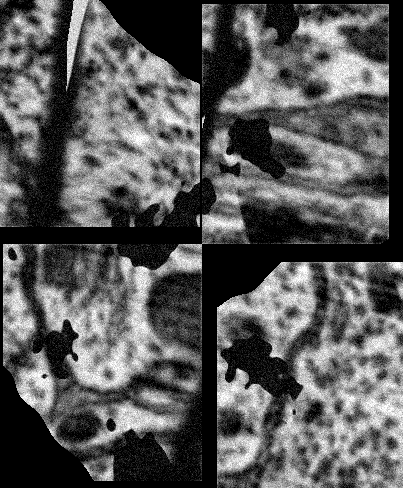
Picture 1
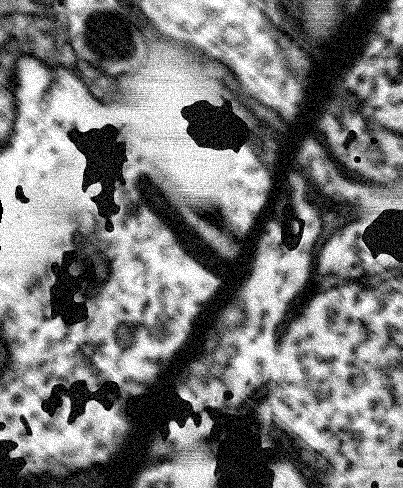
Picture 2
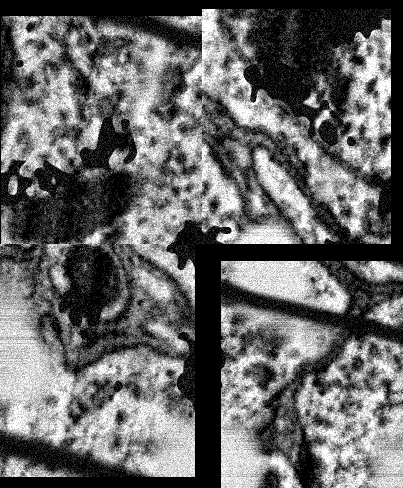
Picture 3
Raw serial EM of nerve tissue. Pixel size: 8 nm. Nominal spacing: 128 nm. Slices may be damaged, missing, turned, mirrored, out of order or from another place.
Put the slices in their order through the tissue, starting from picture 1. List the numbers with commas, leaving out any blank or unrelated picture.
1, 2, 3

